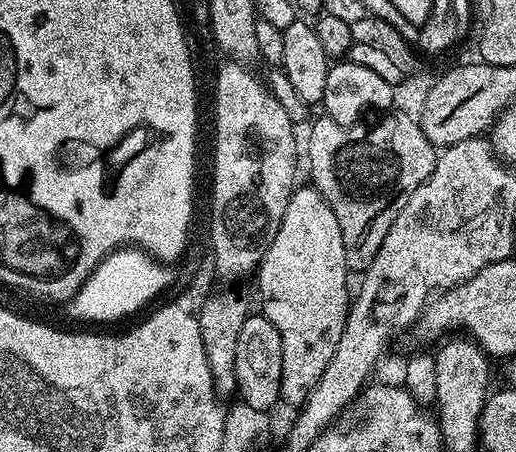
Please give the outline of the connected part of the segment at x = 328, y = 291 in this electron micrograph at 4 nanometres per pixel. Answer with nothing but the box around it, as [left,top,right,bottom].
[255,184,350,408]

